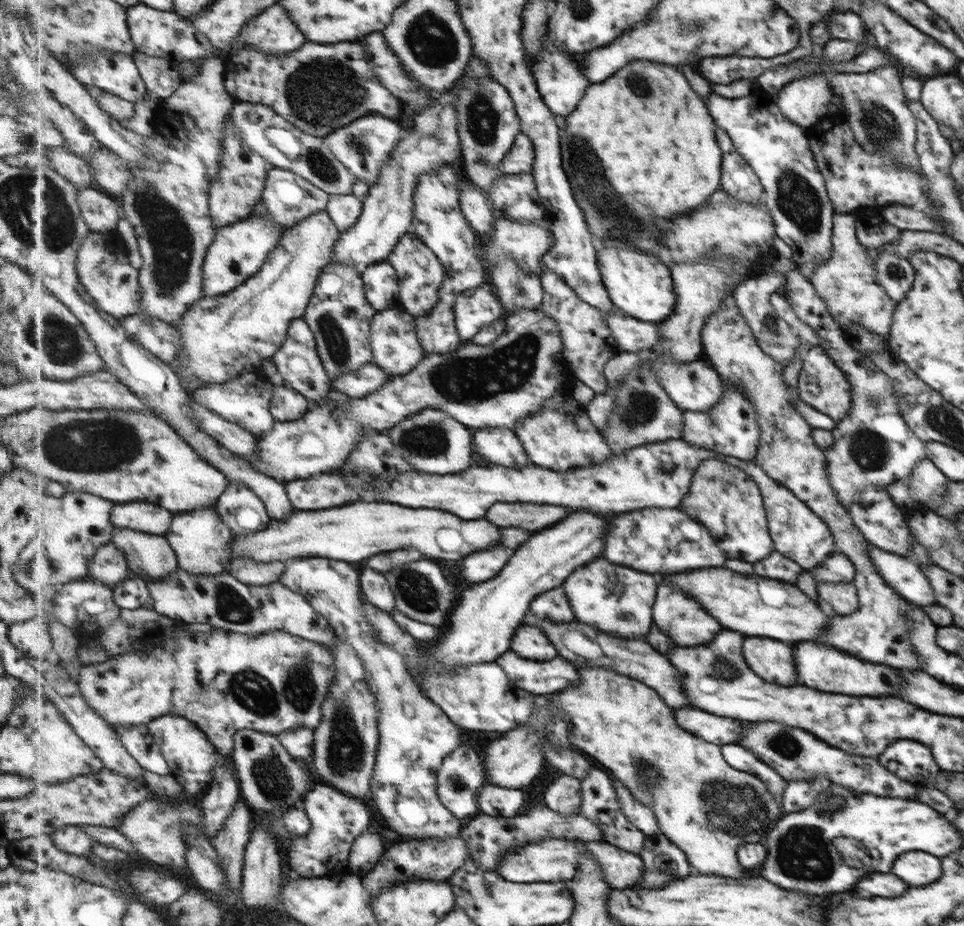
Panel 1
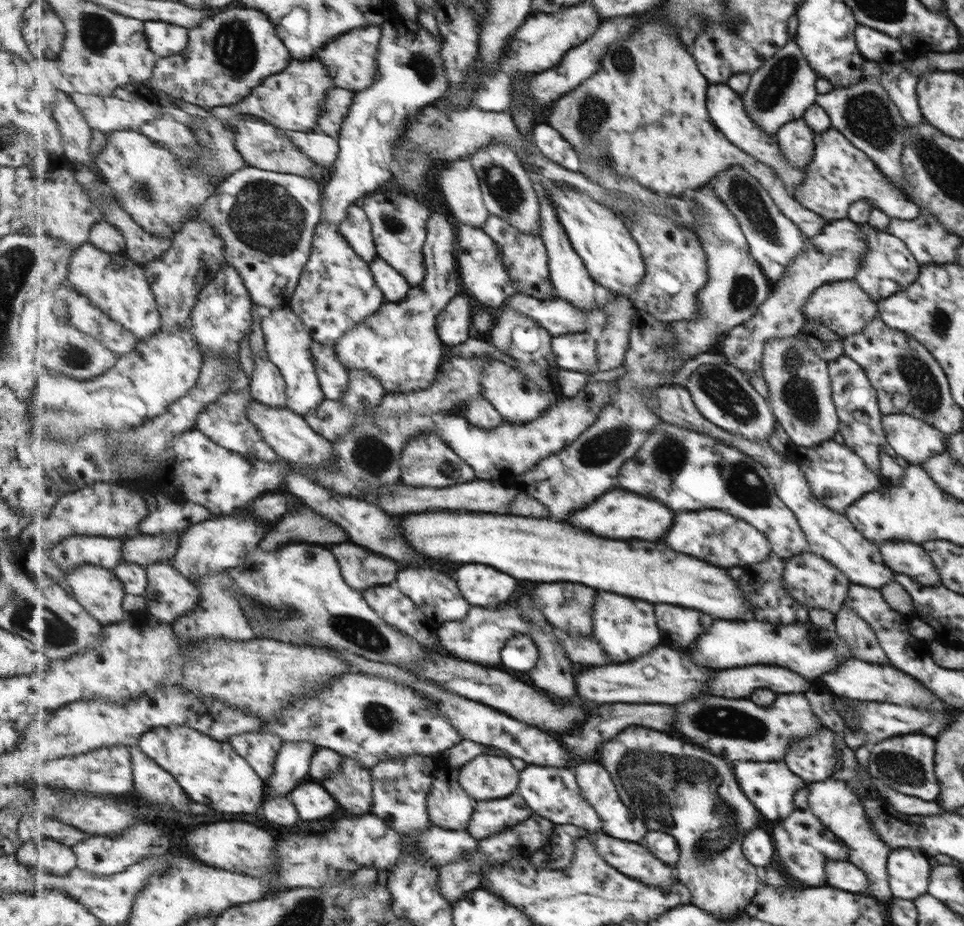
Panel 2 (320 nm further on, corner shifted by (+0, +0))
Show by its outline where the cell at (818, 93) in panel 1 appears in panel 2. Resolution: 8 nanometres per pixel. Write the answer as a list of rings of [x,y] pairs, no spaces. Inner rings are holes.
[[[802,117],[786,122],[773,135],[776,144],[784,155],[784,160],[790,166],[804,171],[806,164],[809,164],[811,160],[814,142],[813,132],[804,123]]]

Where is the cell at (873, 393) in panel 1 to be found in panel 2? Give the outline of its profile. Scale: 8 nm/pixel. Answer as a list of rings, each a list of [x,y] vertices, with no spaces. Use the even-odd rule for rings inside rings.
[[[831,439],[809,448],[795,445],[791,458],[803,473],[811,494],[823,507],[828,507],[837,515],[843,515],[847,507],[853,505],[859,497],[879,488],[879,475],[869,470],[850,447],[835,443]]]

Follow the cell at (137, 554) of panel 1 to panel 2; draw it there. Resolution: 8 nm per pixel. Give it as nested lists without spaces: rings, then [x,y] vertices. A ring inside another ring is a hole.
[[[168,558],[163,562],[155,562],[146,566],[148,578],[150,579],[149,588],[145,597],[148,599],[149,613],[159,617],[161,622],[174,623],[183,615],[189,614],[192,610],[199,608],[203,600],[201,589],[182,571],[174,565],[174,559]]]

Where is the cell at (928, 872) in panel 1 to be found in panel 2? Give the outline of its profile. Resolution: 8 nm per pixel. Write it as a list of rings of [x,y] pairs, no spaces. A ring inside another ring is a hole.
[[[890,850],[886,861],[890,893],[893,898],[913,900],[926,892],[932,861],[917,851]]]

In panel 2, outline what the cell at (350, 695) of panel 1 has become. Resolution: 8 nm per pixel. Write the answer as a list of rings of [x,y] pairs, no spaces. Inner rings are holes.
[[[344,756],[344,763],[339,771],[321,781],[337,799],[341,808],[353,814],[371,813],[374,805],[374,780],[358,760]]]

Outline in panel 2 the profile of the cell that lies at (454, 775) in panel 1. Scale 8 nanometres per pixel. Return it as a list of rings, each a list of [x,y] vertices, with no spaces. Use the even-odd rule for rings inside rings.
[[[437,766],[434,789],[430,791],[430,817],[438,827],[469,830],[477,800],[461,788],[461,770]]]

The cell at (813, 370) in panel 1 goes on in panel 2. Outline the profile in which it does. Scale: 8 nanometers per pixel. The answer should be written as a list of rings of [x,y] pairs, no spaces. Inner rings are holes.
[[[842,355],[835,361],[826,364],[828,378],[830,381],[831,398],[835,402],[835,412],[838,418],[838,428],[843,444],[850,447],[861,457],[869,470],[882,476],[879,472],[879,444],[885,440],[882,426],[880,425],[880,410],[875,389],[865,377],[863,370],[850,360],[848,356]]]

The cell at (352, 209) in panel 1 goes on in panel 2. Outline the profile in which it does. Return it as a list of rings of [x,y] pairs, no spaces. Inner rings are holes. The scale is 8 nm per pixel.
[[[350,206],[349,214],[340,224],[339,230],[362,260],[371,264],[378,258],[372,222],[363,206]]]

